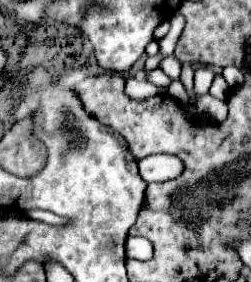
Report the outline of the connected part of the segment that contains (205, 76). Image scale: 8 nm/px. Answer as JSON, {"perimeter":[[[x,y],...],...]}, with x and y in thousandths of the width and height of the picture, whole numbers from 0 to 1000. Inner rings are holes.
{"perimeter":[[[805,234],[773,252],[773,326],[781,337],[829,330],[837,301],[853,287],[853,252],[837,238]]]}

